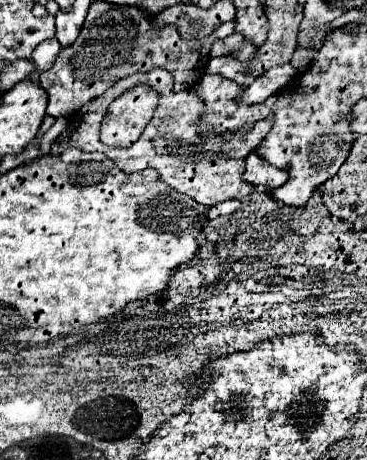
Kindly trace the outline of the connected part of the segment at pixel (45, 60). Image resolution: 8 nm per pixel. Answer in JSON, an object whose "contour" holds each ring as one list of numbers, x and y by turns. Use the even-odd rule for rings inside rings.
{"contour":[[56,37,40,43,32,53,32,61,34,61,34,65,36,65,36,71,32,73,30,79,38,81,38,75,40,75,44,69,50,69,50,67,52,67,58,51,60,51,60,45,58,45]]}

